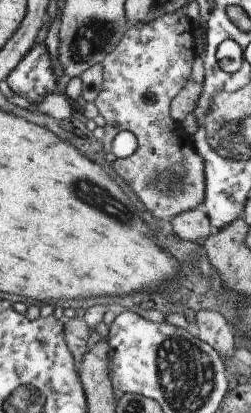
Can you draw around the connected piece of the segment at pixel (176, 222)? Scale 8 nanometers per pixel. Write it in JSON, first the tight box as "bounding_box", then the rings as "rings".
{"bounding_box":[170,207,213,244],"rings":[[[202,207],[181,212],[170,221],[171,229],[178,238],[201,244],[213,233]]]}

